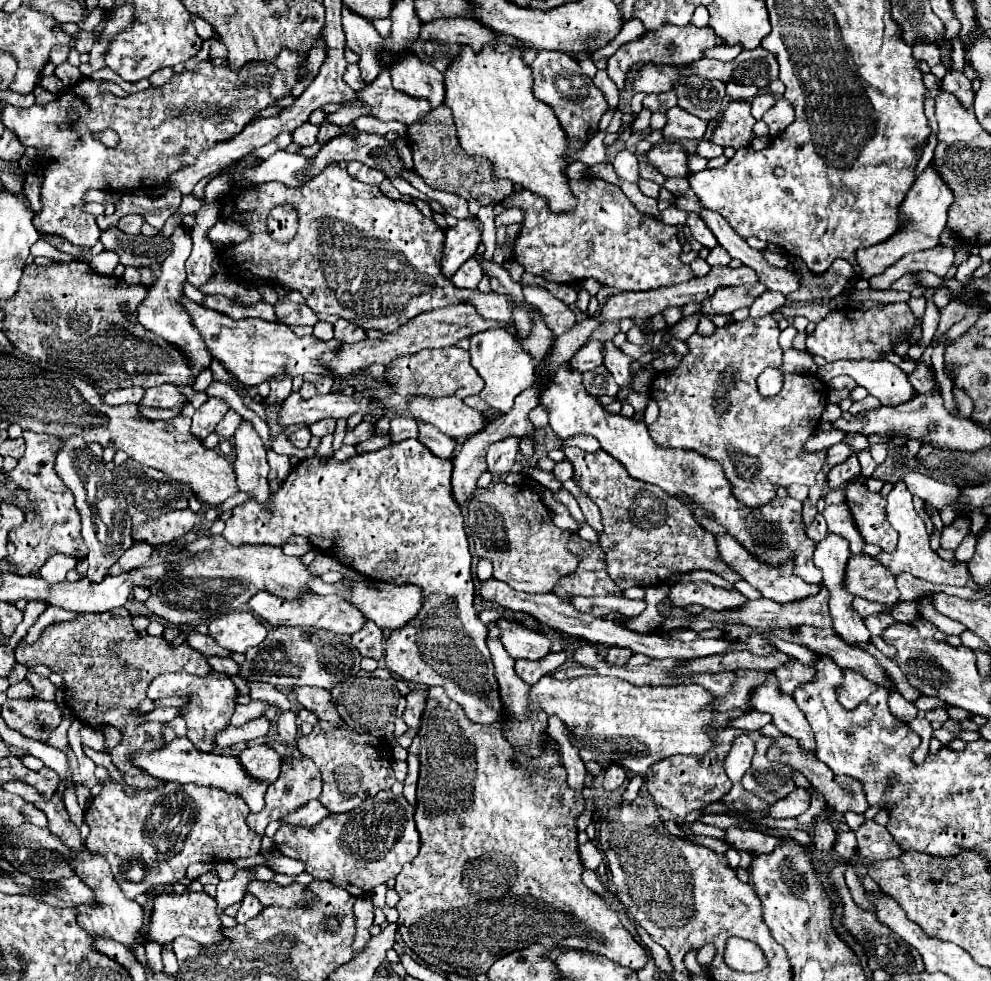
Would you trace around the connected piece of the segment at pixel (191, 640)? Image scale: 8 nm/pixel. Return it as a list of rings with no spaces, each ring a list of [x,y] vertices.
[[[192,631],[186,637],[186,643],[198,651],[202,651],[208,657],[232,657],[230,651],[224,651],[224,647],[220,647],[210,635],[202,635],[198,631]]]

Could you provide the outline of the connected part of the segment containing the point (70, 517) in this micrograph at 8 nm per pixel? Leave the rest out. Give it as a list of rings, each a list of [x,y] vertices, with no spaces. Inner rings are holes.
[[[24,431],[22,437],[26,441],[26,453],[22,455],[22,459],[18,459],[16,469],[8,473],[8,485],[26,489],[30,493],[32,503],[22,509],[26,513],[26,523],[22,527],[12,529],[8,539],[16,545],[14,555],[10,555],[10,561],[16,563],[16,571],[20,575],[30,575],[32,571],[40,569],[44,565],[44,559],[52,557],[54,553],[64,553],[82,559],[88,551],[80,535],[80,513],[74,505],[74,495],[54,471],[54,453],[60,445],[60,439],[32,431]],[[44,501],[52,503],[44,509]]]

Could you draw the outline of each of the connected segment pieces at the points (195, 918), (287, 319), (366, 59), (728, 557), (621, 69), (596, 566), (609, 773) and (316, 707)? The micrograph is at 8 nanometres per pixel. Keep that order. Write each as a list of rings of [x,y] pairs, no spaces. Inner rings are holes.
[[[162,891],[154,899],[154,911],[152,911],[152,923],[146,931],[146,937],[152,941],[158,941],[160,945],[170,945],[176,937],[186,935],[198,943],[222,943],[226,937],[222,933],[222,921],[220,913],[216,913],[216,899],[202,893],[184,893],[178,895],[174,891]]]
[[[278,301],[274,307],[278,313],[278,321],[284,325],[294,327],[294,325],[316,325],[318,323],[316,313],[308,305]]]
[[[342,7],[342,25],[344,25],[344,33],[346,33],[346,45],[354,53],[360,55],[358,67],[362,71],[362,79],[366,83],[370,83],[384,69],[384,65],[378,61],[380,51],[382,51],[378,47],[378,43],[382,41],[382,37],[372,27],[372,23],[368,23],[366,19],[360,19],[346,7]]]
[[[716,535],[716,541],[718,541],[720,557],[736,573],[740,573],[742,579],[746,579],[750,585],[754,585],[766,599],[772,599],[776,603],[792,603],[792,601],[800,601],[800,599],[812,597],[812,595],[816,595],[822,589],[822,585],[806,583],[804,579],[800,579],[800,577],[794,575],[794,559],[788,559],[788,563],[780,563],[780,565],[772,567],[772,565],[756,559],[756,555],[748,553],[744,547],[740,547],[740,541],[738,539],[732,539],[732,535]]]
[[[666,25],[662,29],[656,31],[648,31],[642,39],[624,43],[610,59],[608,59],[608,75],[610,79],[616,83],[616,87],[622,91],[624,83],[626,83],[626,75],[630,73],[630,69],[636,63],[656,63],[656,65],[672,65],[672,63],[690,63],[696,59],[702,59],[702,51],[714,45],[722,45],[722,41],[714,35],[712,27],[694,27],[694,25],[686,25],[686,27],[672,27]]]
[[[574,533],[568,541],[568,549],[580,555],[582,561],[572,575],[560,579],[552,589],[560,599],[568,599],[568,595],[620,595],[620,589],[606,573],[604,553],[600,547],[586,543]]]
[[[612,763],[612,767],[604,769],[604,789],[608,789],[608,791],[618,789],[624,781],[626,781],[626,771],[624,771],[624,767],[616,767],[616,765]]]
[[[294,687],[292,689],[294,699],[300,703],[300,707],[312,711],[318,719],[330,721],[330,723],[340,723],[340,715],[330,701],[330,693],[320,687]]]

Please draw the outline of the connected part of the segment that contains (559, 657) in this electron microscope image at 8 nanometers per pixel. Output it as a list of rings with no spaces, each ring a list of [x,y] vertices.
[[[565,652],[550,653],[543,659],[538,661],[530,661],[530,659],[522,659],[516,661],[516,673],[530,685],[534,685],[540,677],[556,671],[562,663],[566,661]]]

